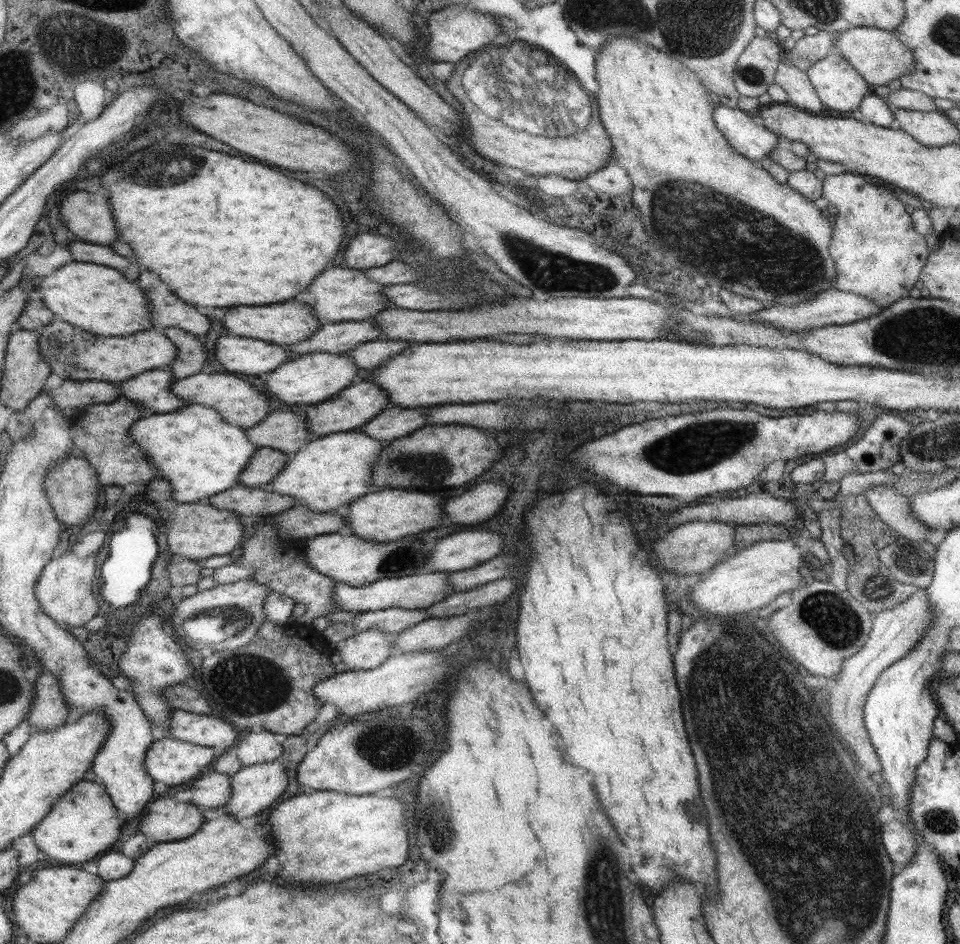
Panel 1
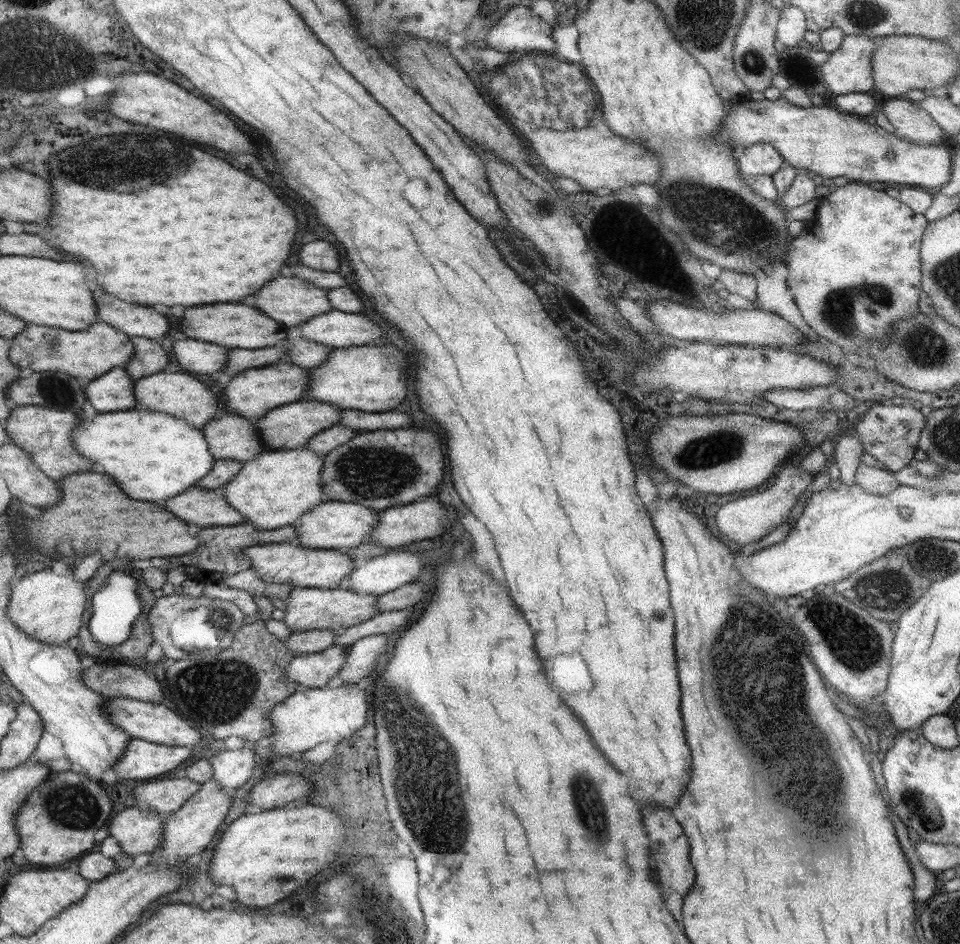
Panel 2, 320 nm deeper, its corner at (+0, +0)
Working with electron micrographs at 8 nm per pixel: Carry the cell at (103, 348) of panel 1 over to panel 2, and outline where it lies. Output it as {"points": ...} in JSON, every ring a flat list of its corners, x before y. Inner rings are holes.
{"points":[[97,320,85,330,71,331,54,326,39,326,27,323,13,338,8,341,7,356,9,362,19,369,29,368,32,372,63,372,82,381,97,378,113,367,123,367,132,355,130,337,122,332,115,332,111,326]]}

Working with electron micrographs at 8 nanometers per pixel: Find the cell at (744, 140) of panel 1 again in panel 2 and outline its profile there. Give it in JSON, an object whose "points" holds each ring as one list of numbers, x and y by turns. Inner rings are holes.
{"points":[[753,144,745,149,735,149,733,157,739,165,739,173,742,177,755,177,767,175,771,177,775,171,783,165,783,159,779,157,771,144]]}

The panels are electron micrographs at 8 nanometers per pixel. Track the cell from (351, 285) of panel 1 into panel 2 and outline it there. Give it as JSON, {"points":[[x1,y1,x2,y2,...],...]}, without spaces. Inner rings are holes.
{"points":[[283,276,273,278,267,284,263,284,263,288,259,288,255,294,251,294,251,298,253,298,253,302,251,302,253,308,261,310,265,316,273,318,273,321,277,321,286,327,296,327,308,318,332,309,327,302,325,289,317,288,309,282,303,284,301,280,283,278]]}

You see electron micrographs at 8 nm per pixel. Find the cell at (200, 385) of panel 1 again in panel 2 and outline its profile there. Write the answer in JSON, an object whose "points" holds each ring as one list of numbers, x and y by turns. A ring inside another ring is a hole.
{"points":[[163,370,133,381,132,396,140,409,149,412,170,414,173,418,184,420,189,426,200,429,210,418,220,416,221,409,217,409,217,398,206,383,191,377,189,373,164,372]]}

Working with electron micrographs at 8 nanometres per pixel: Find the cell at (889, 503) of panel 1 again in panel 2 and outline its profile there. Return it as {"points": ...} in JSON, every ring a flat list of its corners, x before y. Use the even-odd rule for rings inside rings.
{"points":[[863,463,857,465,854,483,858,484,867,494,877,496,887,496,900,485,891,471]]}

